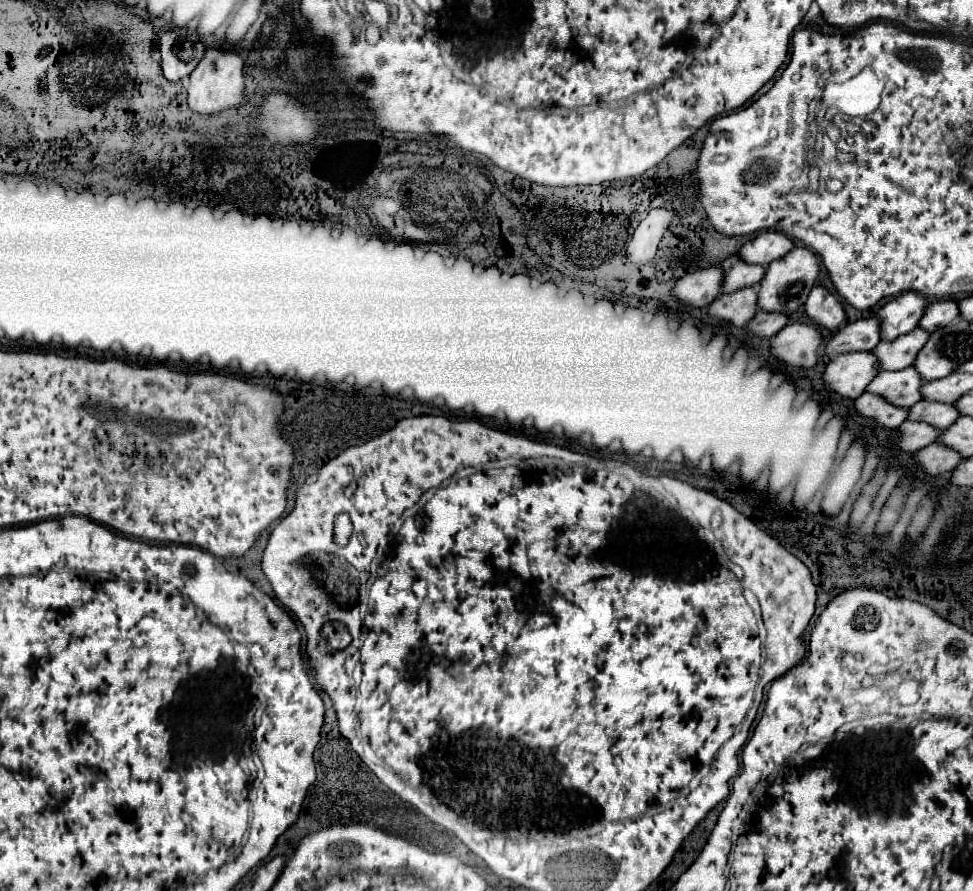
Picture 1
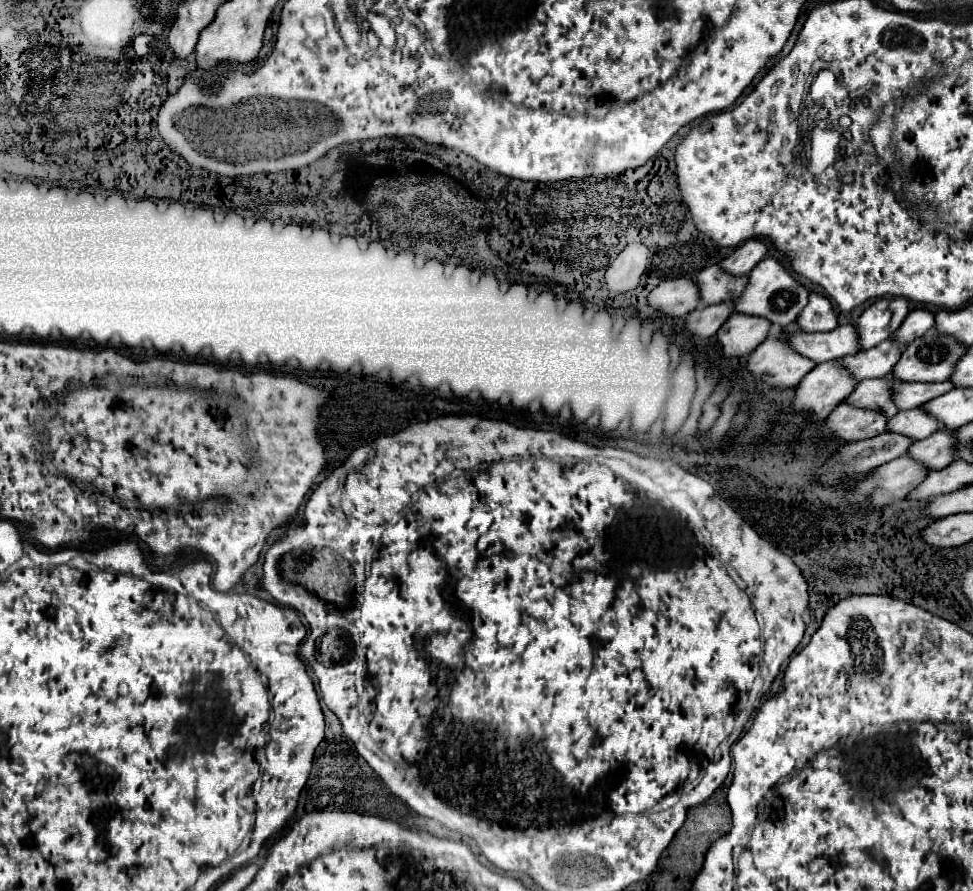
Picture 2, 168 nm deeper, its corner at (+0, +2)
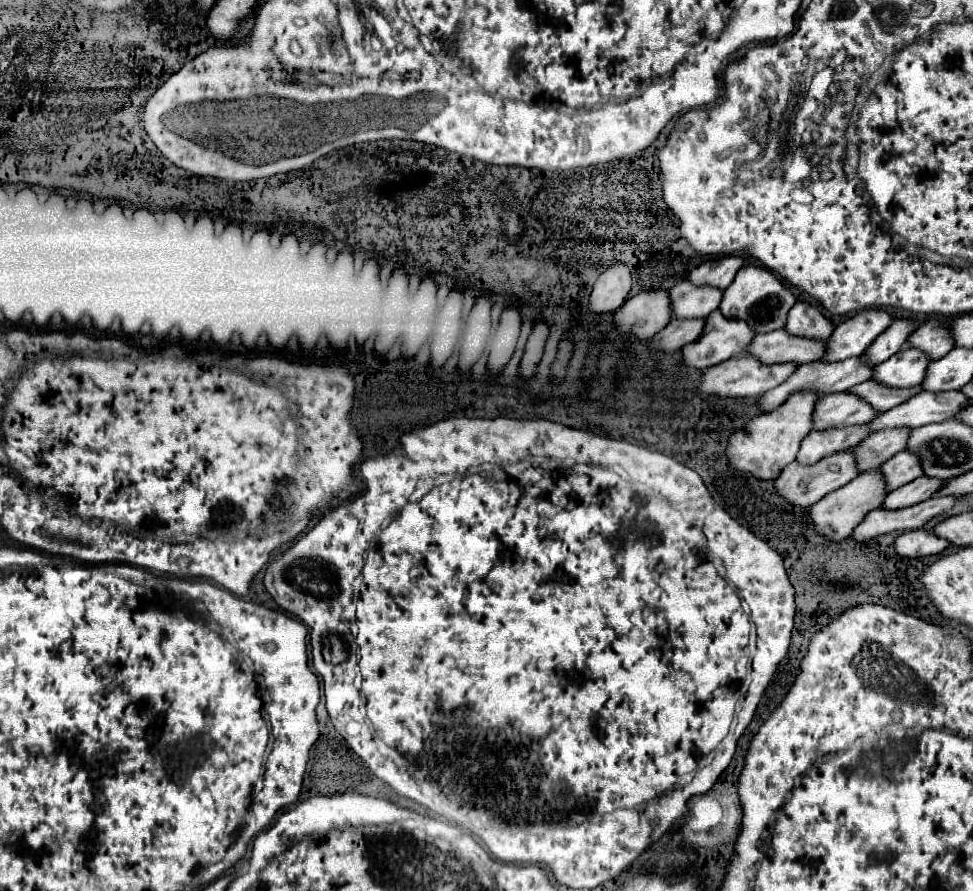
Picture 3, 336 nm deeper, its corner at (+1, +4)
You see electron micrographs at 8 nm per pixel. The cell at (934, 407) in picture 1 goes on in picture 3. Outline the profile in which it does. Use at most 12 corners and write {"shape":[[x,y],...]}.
{"shape":[[908,427],[870,433],[856,447],[858,469],[880,467],[906,449]]}

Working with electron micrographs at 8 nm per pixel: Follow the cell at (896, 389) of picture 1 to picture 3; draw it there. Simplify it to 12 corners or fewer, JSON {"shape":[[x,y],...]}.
{"shape":[[850,391],[818,399],[814,429],[870,423],[878,411]]}

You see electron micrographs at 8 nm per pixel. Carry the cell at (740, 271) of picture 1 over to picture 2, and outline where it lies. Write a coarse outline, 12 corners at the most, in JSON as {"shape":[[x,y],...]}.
{"shape":[[717,265],[693,277],[701,305],[735,301],[747,277],[733,277]]}

